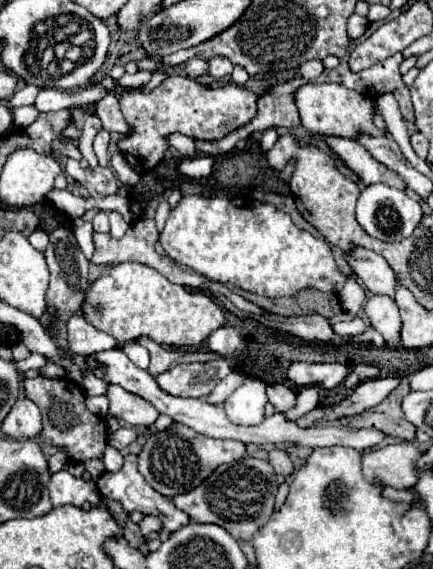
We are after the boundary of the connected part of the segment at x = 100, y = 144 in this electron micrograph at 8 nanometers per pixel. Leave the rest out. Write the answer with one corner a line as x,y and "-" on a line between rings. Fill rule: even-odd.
100,130
98,136
96,136
96,140
94,140
94,152
98,156
100,166
108,166
108,156
106,156
108,140
110,140
110,134
106,130

